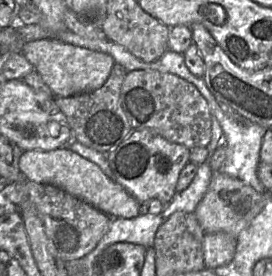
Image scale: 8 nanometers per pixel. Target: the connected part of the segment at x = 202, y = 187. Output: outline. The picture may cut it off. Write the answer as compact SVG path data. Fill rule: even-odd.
M208 161L198 165L197 173L190 185L185 190L176 193L173 199L165 205L161 213L164 221L178 211L194 212L208 190L212 175Z

